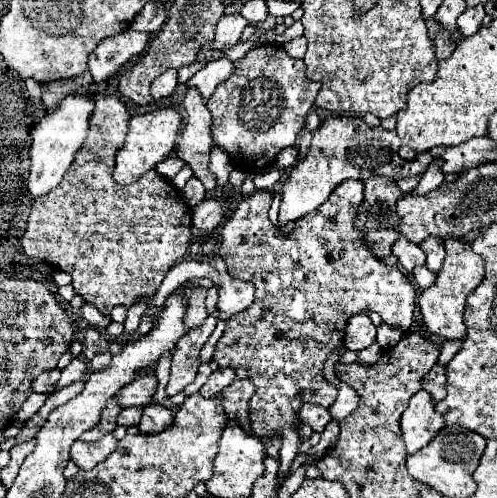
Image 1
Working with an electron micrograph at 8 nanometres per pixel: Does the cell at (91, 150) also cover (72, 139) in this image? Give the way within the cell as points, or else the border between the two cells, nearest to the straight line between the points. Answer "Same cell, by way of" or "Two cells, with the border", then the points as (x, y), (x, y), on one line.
Two cells, with the border (52, 191), (61, 184), (64, 174), (75, 160), (77, 151), (79, 151), (84, 140), (87, 138), (89, 119), (91, 119), (95, 108), (95, 100)

